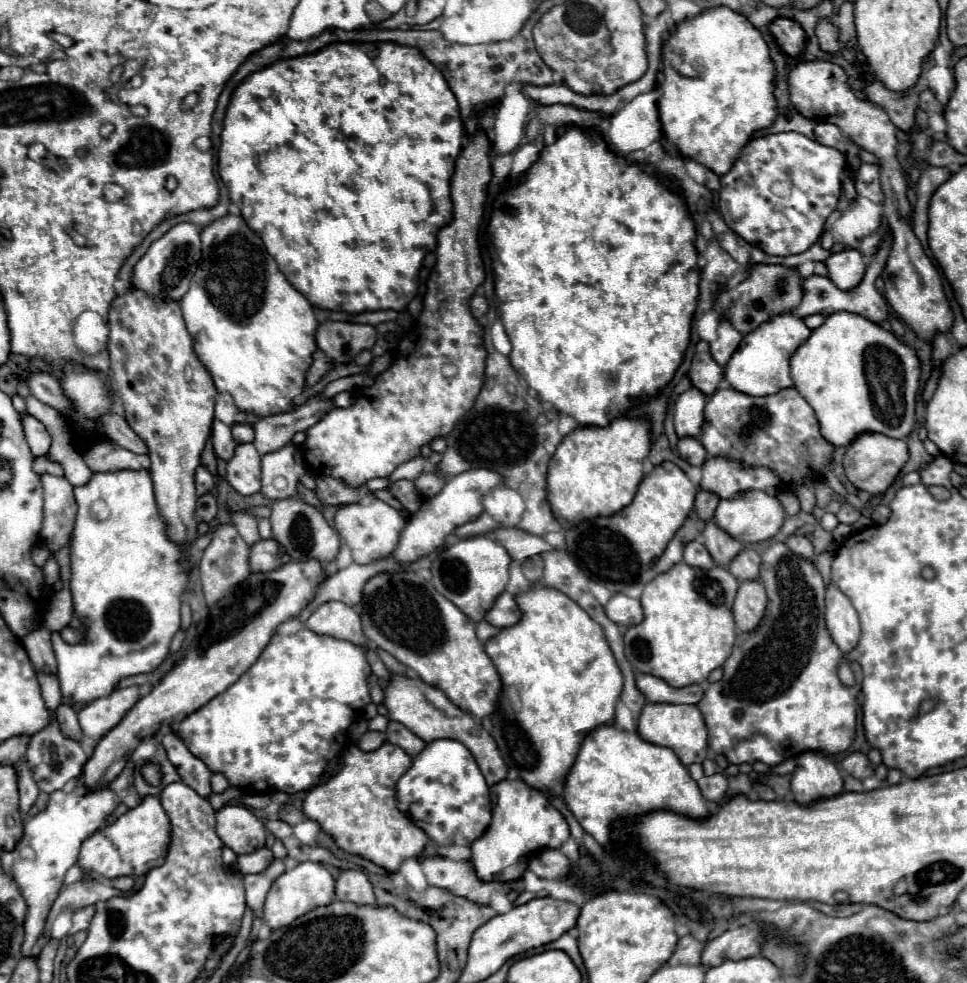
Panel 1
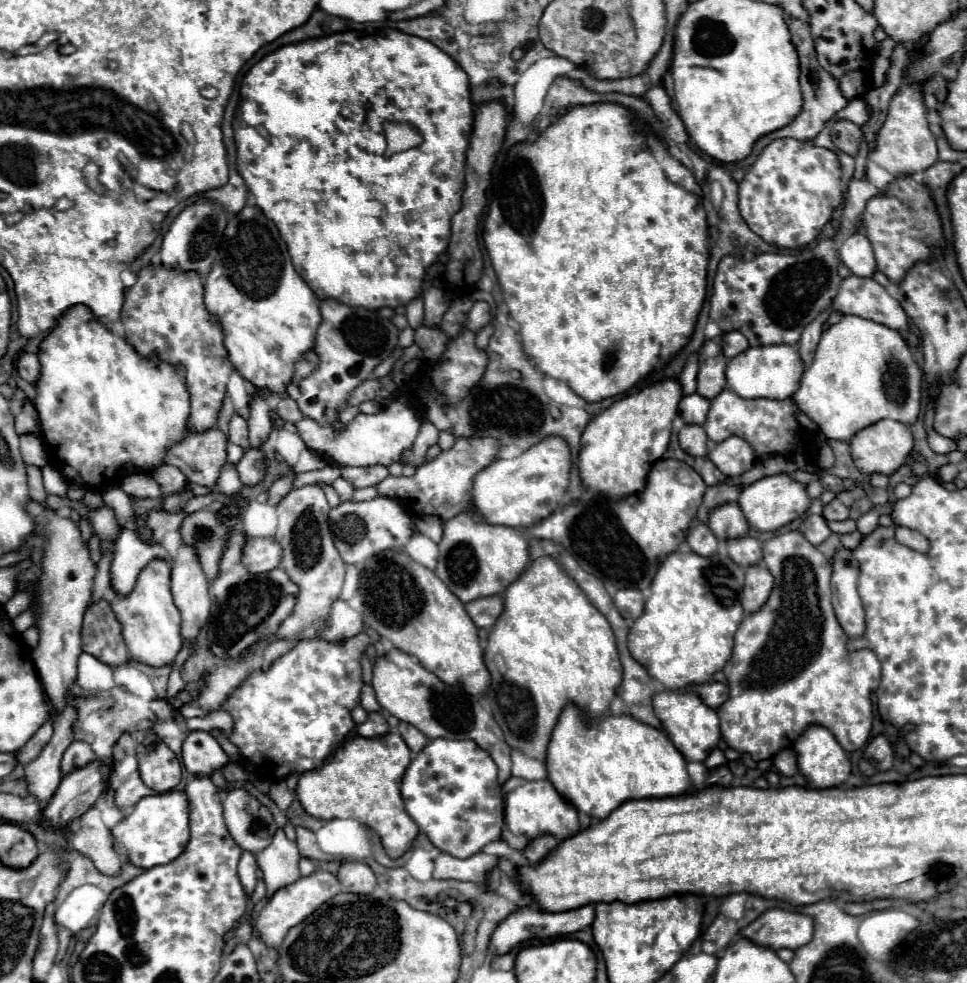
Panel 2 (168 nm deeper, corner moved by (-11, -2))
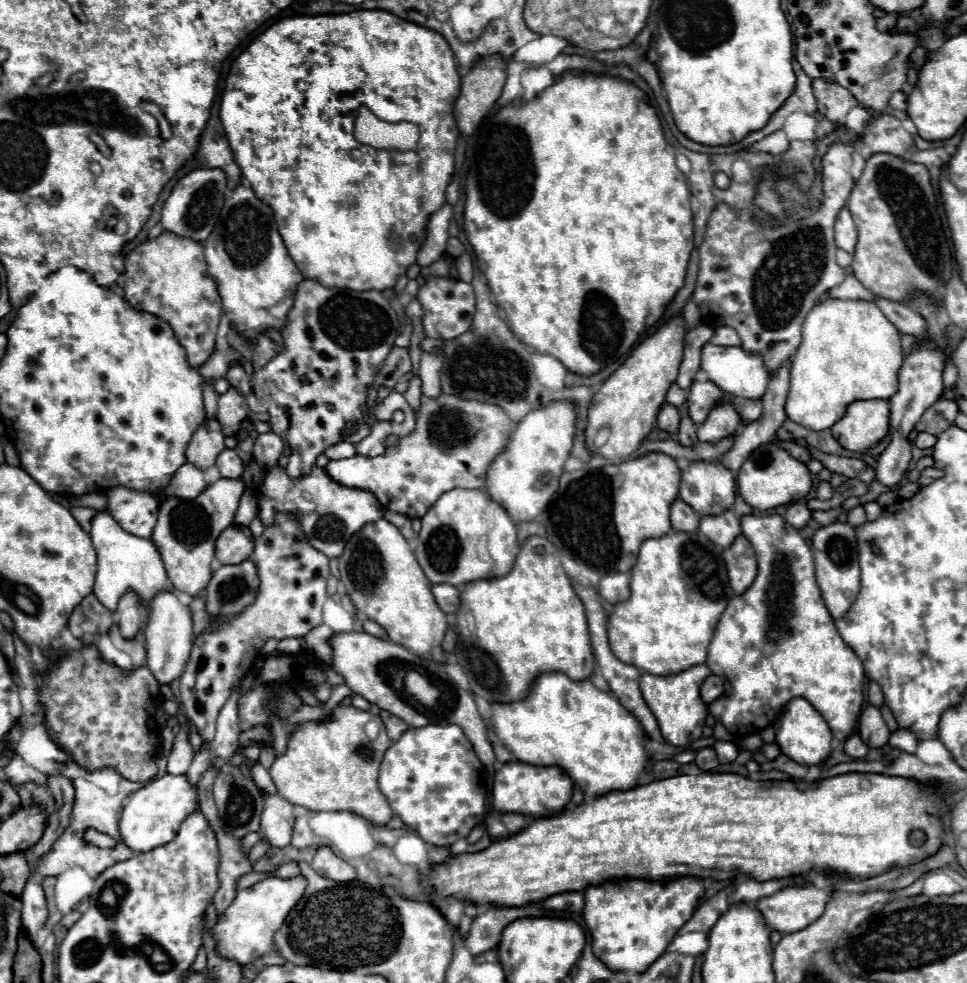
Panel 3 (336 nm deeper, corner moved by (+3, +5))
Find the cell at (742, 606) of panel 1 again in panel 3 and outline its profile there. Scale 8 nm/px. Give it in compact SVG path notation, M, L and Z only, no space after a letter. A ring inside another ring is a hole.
M740 535L740 539L736 539L736 543L732 543L732 547L728 547L728 551L722 553L722 557L728 569L730 587L736 595L742 595L752 585L758 573L752 545L748 543L748 539L744 539L744 535Z

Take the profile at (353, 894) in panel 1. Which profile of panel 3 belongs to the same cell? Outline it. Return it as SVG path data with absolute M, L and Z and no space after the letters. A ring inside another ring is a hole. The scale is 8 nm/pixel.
M320 847L316 851L312 869L338 883L348 883L348 881L356 879L356 869L350 863L346 863L344 859L340 859L338 855L334 855L334 851L330 847Z

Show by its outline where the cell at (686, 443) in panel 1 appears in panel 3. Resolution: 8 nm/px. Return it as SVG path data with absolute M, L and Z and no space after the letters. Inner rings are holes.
M664 403L662 409L660 409L660 413L658 413L658 421L656 423L658 423L658 427L662 431L666 431L670 435L676 435L678 433L678 427L680 427L680 419L682 419L680 411L676 407Z

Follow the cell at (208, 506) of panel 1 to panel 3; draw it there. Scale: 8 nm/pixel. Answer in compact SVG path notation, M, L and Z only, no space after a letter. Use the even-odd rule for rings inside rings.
M184 463L170 479L168 487L160 489L156 495L158 499L170 499L170 497L178 497L178 499L194 499L198 493L202 493L206 487L204 481L204 473L196 467L192 467L190 463Z

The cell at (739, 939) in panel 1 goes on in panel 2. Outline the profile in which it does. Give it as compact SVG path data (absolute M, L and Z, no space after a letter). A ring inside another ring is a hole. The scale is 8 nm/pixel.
M782 908L766 910L740 932L740 936L750 938L752 942L768 946L772 950L780 948L796 950L808 944L812 940L812 934L814 934L814 918Z

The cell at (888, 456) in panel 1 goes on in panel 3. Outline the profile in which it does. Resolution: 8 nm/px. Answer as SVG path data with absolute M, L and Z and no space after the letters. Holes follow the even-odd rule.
M856 401L846 415L832 425L834 439L848 451L864 453L878 445L890 429L890 407L886 401Z

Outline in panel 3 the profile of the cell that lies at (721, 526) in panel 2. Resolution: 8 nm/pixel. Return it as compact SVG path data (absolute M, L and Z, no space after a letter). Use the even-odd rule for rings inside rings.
M692 461L682 473L680 499L686 501L702 517L722 515L734 507L734 475L714 461Z

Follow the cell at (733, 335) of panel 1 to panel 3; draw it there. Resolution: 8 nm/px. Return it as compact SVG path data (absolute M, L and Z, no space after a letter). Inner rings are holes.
M716 327L714 337L710 341L714 345L740 345L740 337L732 327Z

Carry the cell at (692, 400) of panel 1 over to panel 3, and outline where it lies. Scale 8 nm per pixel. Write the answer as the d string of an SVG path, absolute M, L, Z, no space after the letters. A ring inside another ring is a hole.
M676 383L668 389L668 395L666 395L666 403L674 405L674 407L682 407L686 403L686 391L680 389Z

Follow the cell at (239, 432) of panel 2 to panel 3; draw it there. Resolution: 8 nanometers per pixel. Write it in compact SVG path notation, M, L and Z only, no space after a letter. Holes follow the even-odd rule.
M230 387L228 393L218 397L218 413L216 419L222 427L224 435L236 435L240 429L240 423L248 417L246 409L246 397L240 395L236 389Z

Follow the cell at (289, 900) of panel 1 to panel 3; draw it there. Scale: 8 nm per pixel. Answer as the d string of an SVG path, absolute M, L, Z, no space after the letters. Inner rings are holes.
M270 875L262 881L258 881L256 885L252 885L250 889L238 891L238 895L232 901L232 905L228 907L228 911L218 919L216 927L212 929L218 955L222 955L230 961L236 961L240 965L248 965L254 959L262 957L266 951L270 951L274 947L272 935L282 927L290 909L304 895L306 885L308 885L308 881L304 875L296 875L290 879L280 879L276 875Z

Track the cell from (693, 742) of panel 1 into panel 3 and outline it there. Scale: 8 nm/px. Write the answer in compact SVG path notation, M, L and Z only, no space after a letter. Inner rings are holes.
M694 665L678 675L668 675L668 677L656 677L650 673L644 673L640 679L640 689L646 705L654 713L662 737L666 743L674 747L690 747L692 741L700 739L704 723L706 723L706 703L700 699L700 683L710 675L706 665Z

